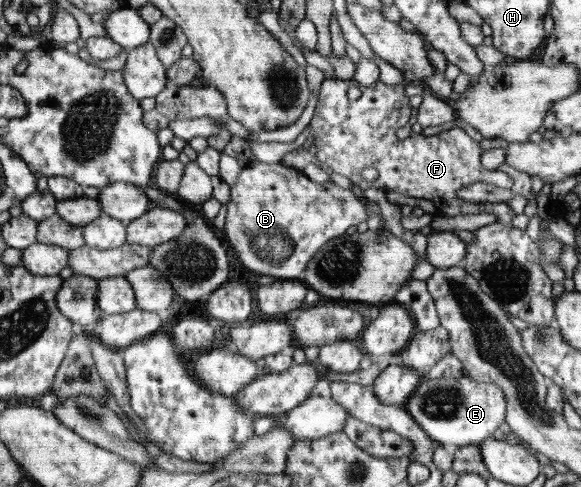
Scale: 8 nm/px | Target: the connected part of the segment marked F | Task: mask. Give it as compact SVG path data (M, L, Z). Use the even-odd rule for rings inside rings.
M325 79L315 115L307 126L313 130L316 139L316 160L359 185L362 191L367 188L385 189L407 197L426 199L435 204L440 215L455 217L488 213L493 221L511 222L516 214L507 202L473 203L459 199L457 191L473 183L490 183L501 188L512 188L514 184L505 173L497 169L488 171L481 166L484 150L463 129L456 128L430 137L414 133L407 139L397 137L397 130L411 121L412 106L404 89L405 83L389 86L379 80L373 85L359 85L353 79ZM352 85L361 91L357 101L351 101L347 96ZM364 169L376 169L379 177L373 181L363 179L361 173Z

